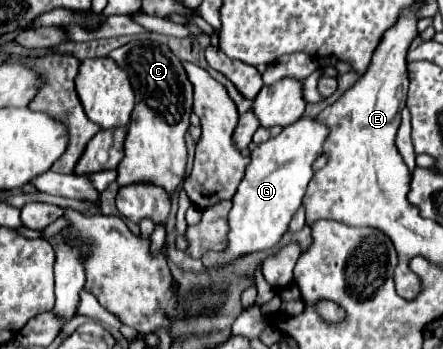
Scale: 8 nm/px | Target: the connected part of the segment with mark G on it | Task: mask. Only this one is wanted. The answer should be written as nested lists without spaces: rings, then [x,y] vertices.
[[[298,119],[296,123],[284,127],[278,137],[268,139],[252,151],[252,161],[246,167],[246,175],[232,197],[226,247],[204,255],[204,267],[228,267],[234,259],[272,249],[282,239],[292,215],[302,205],[302,197],[312,179],[312,163],[322,153],[326,135],[328,129],[322,123],[316,123],[314,119]]]

